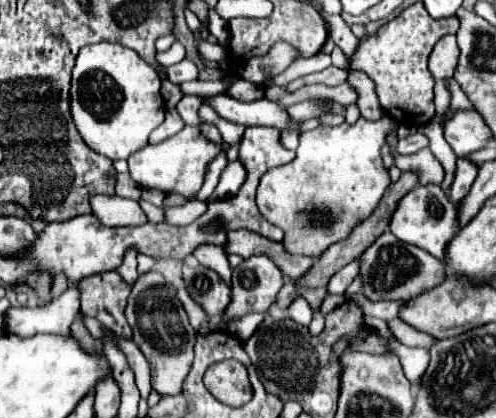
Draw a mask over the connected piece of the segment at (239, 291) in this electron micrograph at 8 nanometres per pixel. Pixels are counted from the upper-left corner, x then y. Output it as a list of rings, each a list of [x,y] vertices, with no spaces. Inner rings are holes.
[[[266,255],[244,259],[232,269],[232,303],[226,309],[222,329],[226,331],[230,319],[250,311],[266,313],[282,285],[282,271]]]

